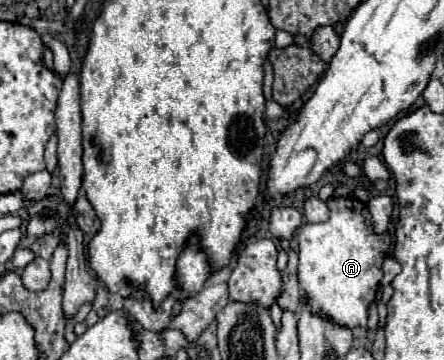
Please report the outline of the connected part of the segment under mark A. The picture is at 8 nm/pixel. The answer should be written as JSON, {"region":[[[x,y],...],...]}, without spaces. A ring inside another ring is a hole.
{"region":[[[331,197],[331,217],[327,223],[307,223],[299,229],[299,285],[305,291],[305,305],[313,315],[341,327],[365,327],[367,309],[375,299],[381,281],[381,263],[389,253],[391,237],[375,235],[365,203]],[[355,203],[355,205],[353,205]]]}

